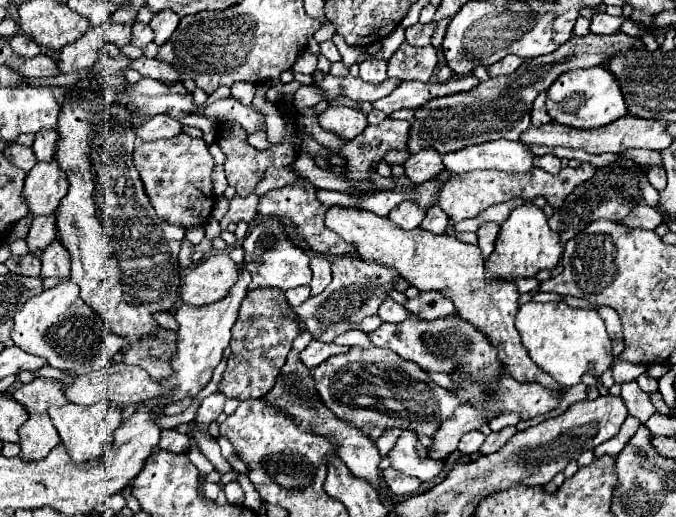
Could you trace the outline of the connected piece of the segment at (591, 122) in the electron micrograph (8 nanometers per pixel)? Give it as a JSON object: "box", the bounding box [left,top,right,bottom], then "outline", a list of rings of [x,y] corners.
{"box":[546,66,628,128],"outline":[[[602,66],[586,68],[586,70],[576,68],[560,74],[560,78],[556,78],[556,82],[548,88],[546,110],[552,122],[570,128],[600,128],[628,114],[624,106],[624,98],[620,98],[620,88],[616,86],[616,80]]]}

